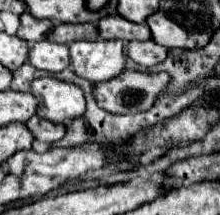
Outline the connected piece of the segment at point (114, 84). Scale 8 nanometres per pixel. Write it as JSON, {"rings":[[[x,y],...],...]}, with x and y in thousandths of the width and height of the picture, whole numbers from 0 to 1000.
{"rings":[[[568,326],[495,381],[432,391],[423,447],[441,484],[505,530],[623,530],[695,493],[695,465],[759,381],[768,353],[750,335],[659,344]]]}

